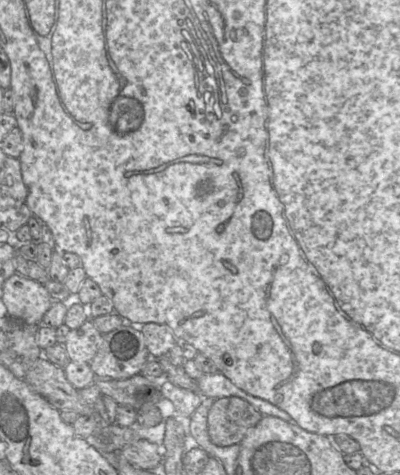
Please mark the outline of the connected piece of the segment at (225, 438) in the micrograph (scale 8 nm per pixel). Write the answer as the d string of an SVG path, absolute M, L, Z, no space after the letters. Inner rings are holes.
M242 398L215 399L208 413L208 434L217 446L239 444L262 418L263 415Z

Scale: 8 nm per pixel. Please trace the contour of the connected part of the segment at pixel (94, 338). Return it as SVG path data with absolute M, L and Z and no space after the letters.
M89 319L81 327L70 330L63 345L72 362L90 364L95 357L102 336Z

